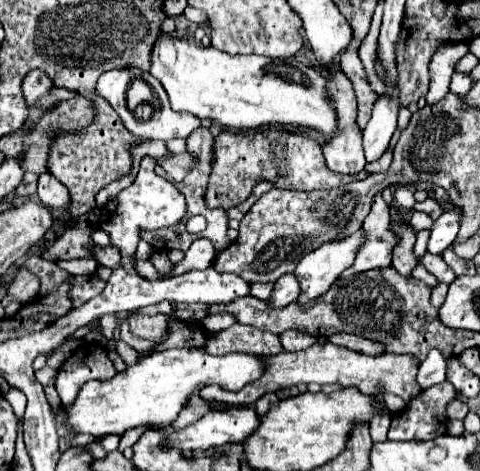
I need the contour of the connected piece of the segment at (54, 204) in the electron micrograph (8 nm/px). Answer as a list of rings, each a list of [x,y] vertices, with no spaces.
[[[42,174],[40,176],[38,196],[40,196],[42,204],[46,204],[48,208],[70,210],[70,206],[72,206],[72,196],[70,196],[68,188],[60,180],[56,180],[52,174]]]

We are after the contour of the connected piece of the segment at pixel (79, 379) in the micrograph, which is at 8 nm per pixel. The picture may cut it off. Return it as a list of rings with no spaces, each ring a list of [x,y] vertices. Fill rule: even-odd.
[[[84,342],[62,364],[54,386],[62,404],[70,406],[88,380],[110,380],[114,374],[116,368],[108,358],[108,350],[102,344]]]

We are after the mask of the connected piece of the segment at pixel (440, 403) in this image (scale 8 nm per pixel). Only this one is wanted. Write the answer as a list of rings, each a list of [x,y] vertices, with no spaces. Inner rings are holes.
[[[442,382],[430,386],[422,396],[406,404],[404,410],[392,416],[388,430],[390,440],[432,440],[446,434],[446,404],[456,398],[454,386]]]

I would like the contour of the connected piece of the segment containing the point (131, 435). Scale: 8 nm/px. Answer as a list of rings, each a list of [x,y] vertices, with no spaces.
[[[139,426],[126,431],[122,437],[120,437],[118,450],[123,452],[125,448],[132,447],[138,438],[149,428],[150,426]]]

